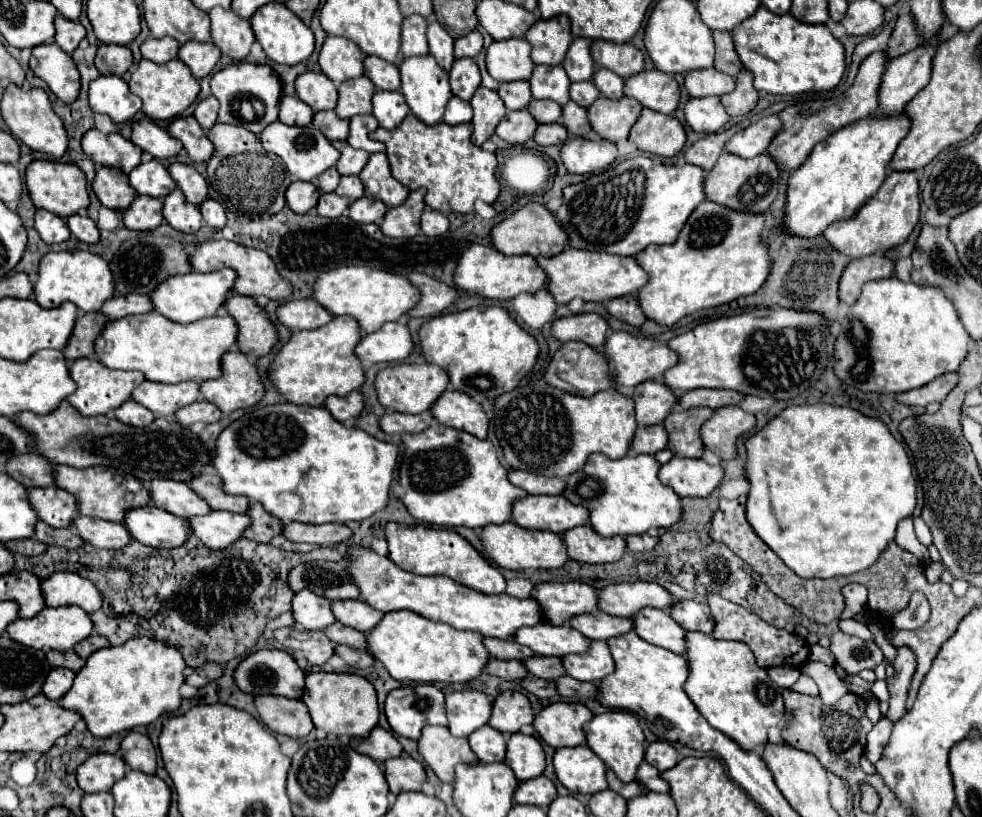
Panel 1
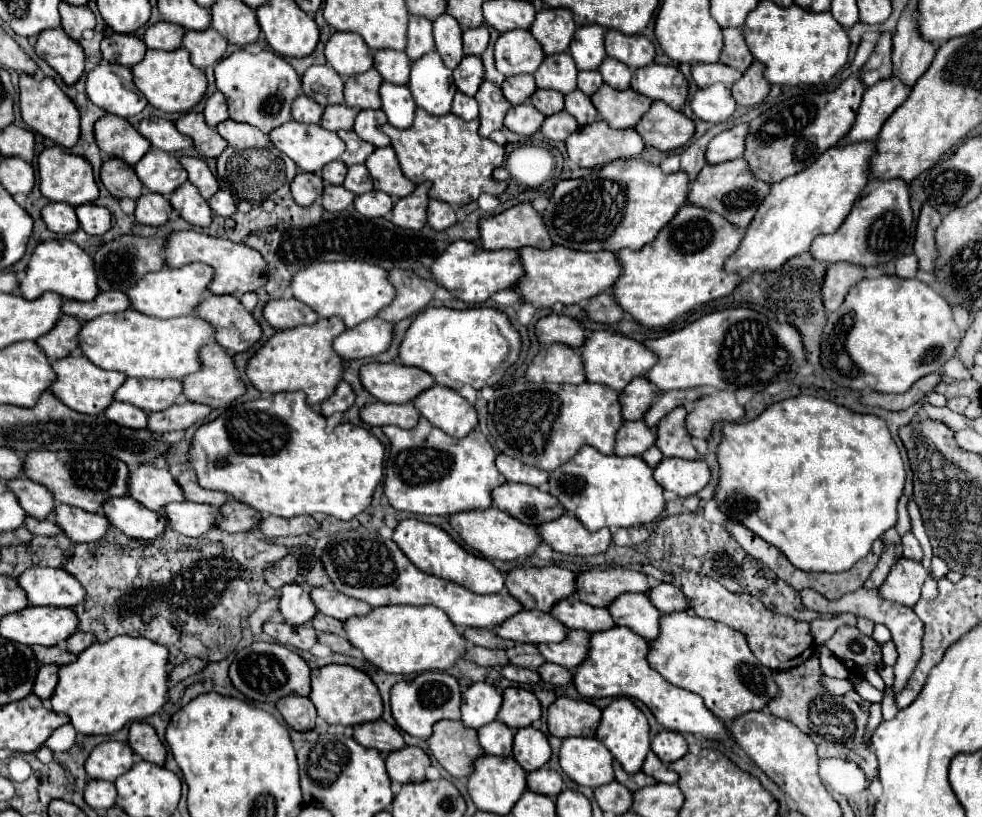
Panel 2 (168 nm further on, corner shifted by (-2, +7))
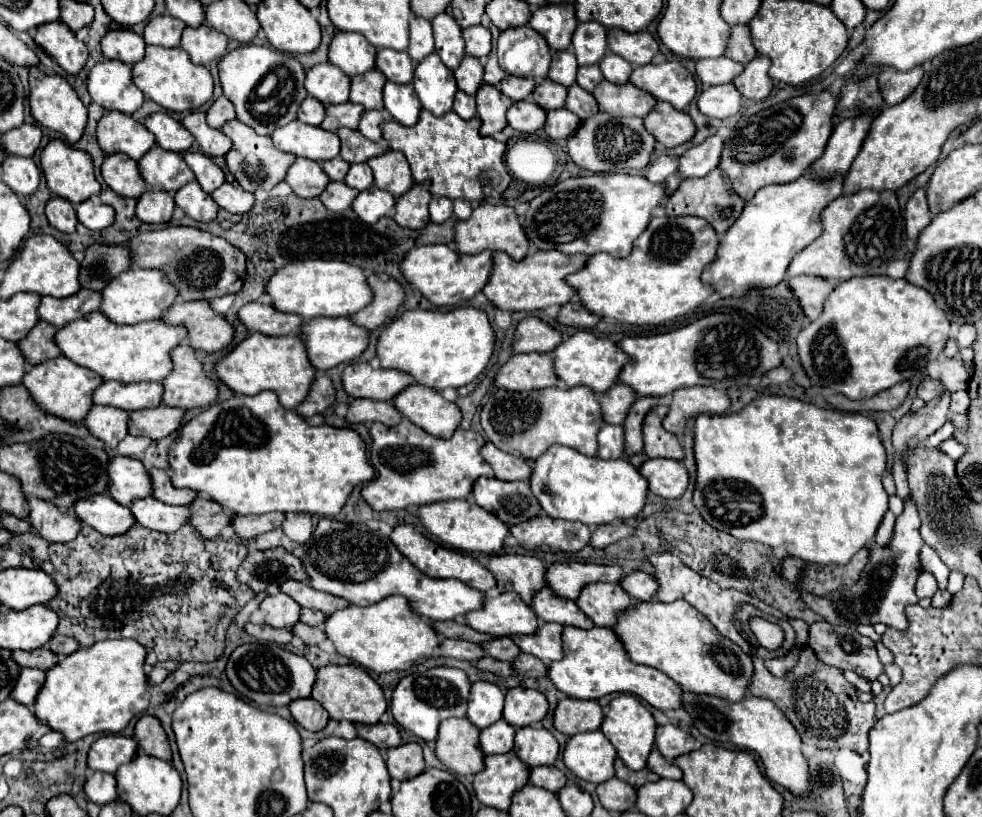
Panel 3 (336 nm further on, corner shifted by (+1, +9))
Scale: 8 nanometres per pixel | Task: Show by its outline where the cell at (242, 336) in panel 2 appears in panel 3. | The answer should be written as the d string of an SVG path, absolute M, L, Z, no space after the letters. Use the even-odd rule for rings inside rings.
M176 302L160 318L166 324L180 324L188 330L188 344L198 352L220 352L232 338L234 328L224 320L224 316L214 314L208 302Z

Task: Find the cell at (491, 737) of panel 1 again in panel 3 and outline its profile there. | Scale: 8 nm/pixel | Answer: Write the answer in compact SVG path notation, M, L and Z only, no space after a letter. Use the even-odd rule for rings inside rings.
M506 720L492 724L492 728L484 728L480 732L480 746L484 754L506 754L514 748L514 726Z

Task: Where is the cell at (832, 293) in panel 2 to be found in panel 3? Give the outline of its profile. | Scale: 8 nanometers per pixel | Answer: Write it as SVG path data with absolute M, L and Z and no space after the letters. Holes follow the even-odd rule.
M786 276L786 282L788 288L794 292L794 296L798 298L806 318L816 320L816 316L820 316L822 312L826 296L832 292L832 286L826 280L816 280L812 276L796 276L796 278Z

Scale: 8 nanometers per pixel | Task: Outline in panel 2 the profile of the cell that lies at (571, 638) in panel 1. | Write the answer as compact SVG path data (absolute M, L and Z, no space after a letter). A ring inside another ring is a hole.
M521 610L519 614L497 626L495 632L501 638L529 644L563 642L563 638L567 638L567 628L557 622L555 616L539 614L539 610Z

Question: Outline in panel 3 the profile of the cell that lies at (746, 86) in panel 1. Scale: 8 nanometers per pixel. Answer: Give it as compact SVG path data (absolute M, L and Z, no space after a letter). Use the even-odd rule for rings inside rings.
M756 56L740 76L736 76L734 84L738 92L748 100L764 100L770 96L774 84L768 76L770 58L768 56Z

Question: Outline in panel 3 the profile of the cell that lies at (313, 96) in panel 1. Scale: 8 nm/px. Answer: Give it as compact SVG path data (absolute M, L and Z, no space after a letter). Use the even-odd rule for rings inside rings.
M316 64L306 74L306 90L322 104L342 104L350 96L350 76L334 64Z

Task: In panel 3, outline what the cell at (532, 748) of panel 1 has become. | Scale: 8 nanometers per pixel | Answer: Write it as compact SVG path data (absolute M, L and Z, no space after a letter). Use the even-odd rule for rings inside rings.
M526 726L516 732L516 744L514 752L528 764L530 768L534 766L544 766L544 764L554 764L558 758L558 742L556 738L540 726Z

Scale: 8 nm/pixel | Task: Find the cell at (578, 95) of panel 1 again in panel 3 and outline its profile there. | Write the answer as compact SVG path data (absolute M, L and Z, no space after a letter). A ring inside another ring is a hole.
M596 64L594 66L582 66L582 68L578 68L578 80L576 82L584 90L592 92L600 80L602 80L602 72L600 72L600 68Z

